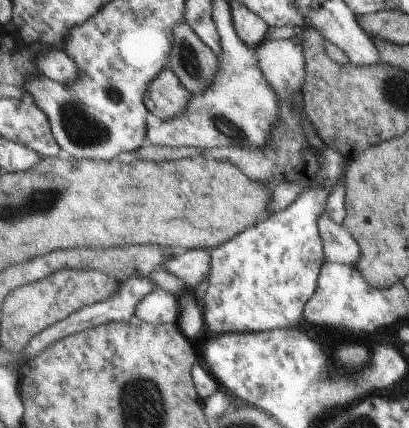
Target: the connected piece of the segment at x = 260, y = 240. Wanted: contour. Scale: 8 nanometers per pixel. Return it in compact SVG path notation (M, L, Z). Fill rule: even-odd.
M330 147L321 152L320 167L316 172L316 186L303 190L287 208L279 212L267 214L259 222L245 228L241 234L233 235L209 250L210 261L207 288L202 308L202 319L207 330L213 335L219 333L248 333L270 331L273 329L291 329L302 326L301 313L305 302L311 298L316 287L321 263L324 261L322 242L316 229L316 218L319 213L328 211L326 198L329 189L345 172L348 159L342 158L342 153Z

